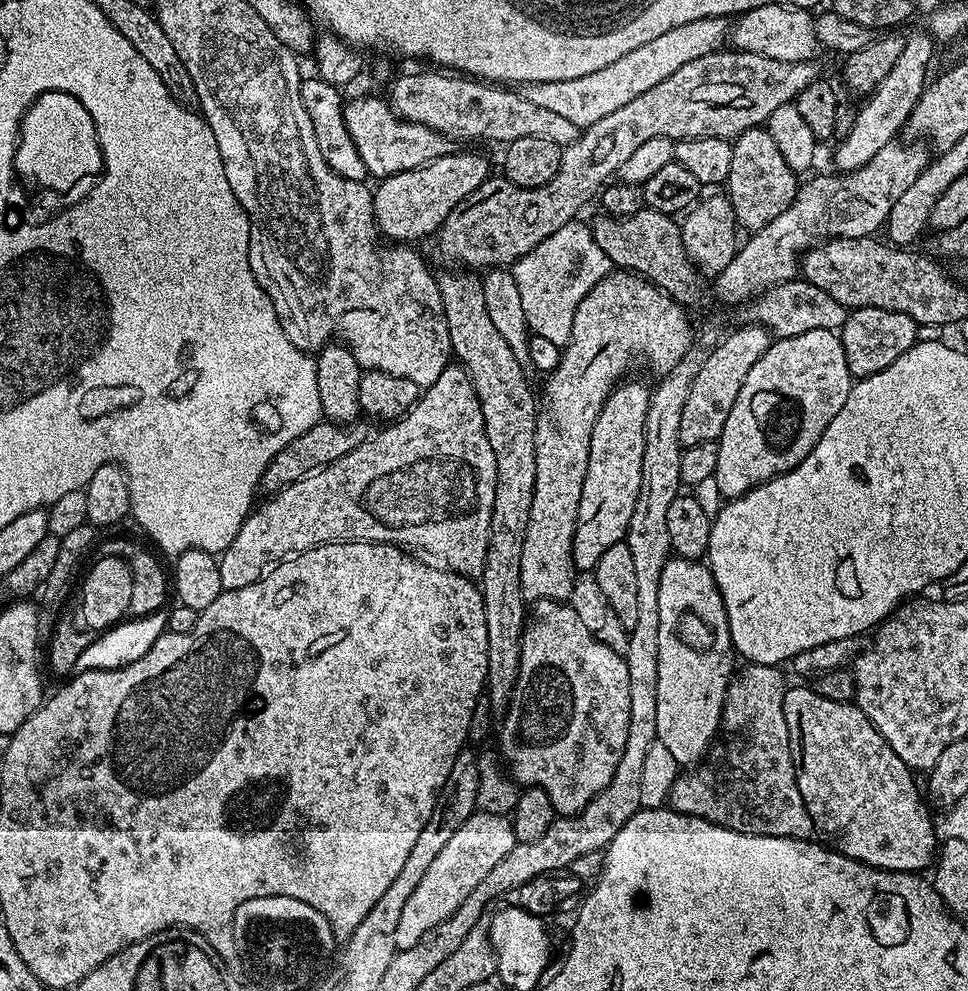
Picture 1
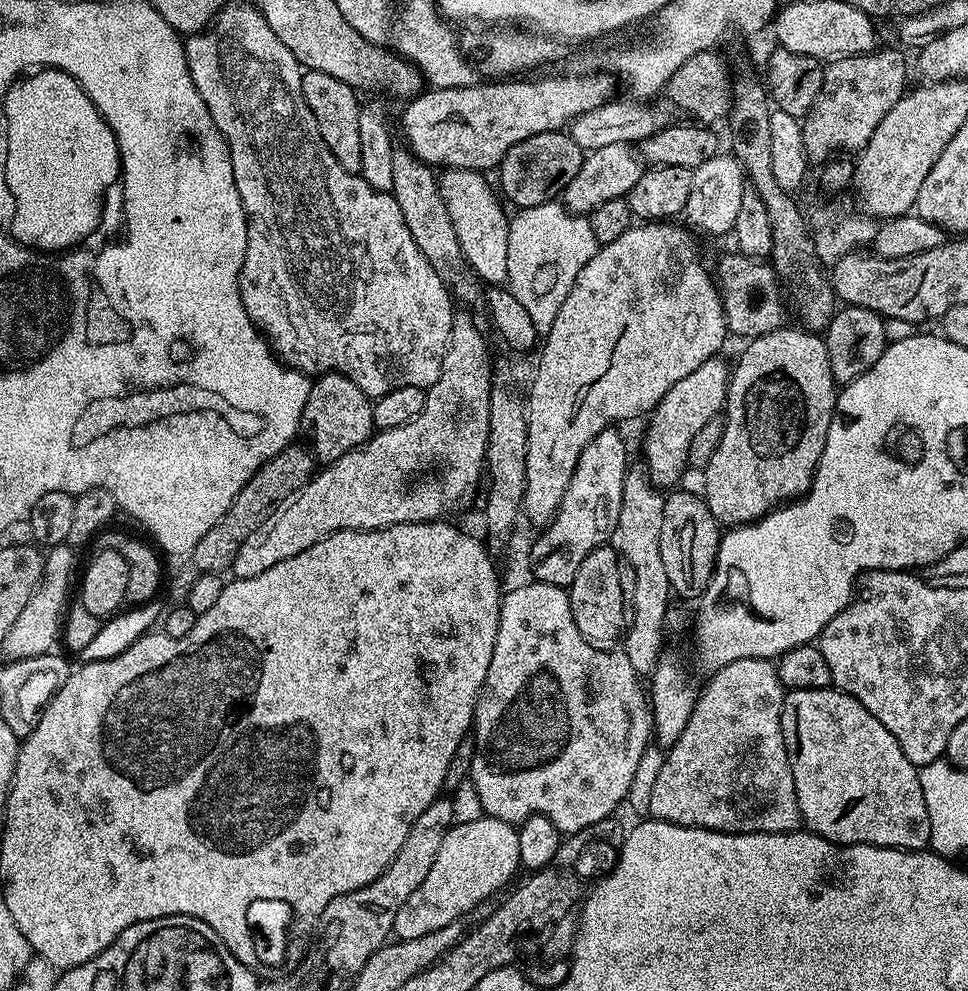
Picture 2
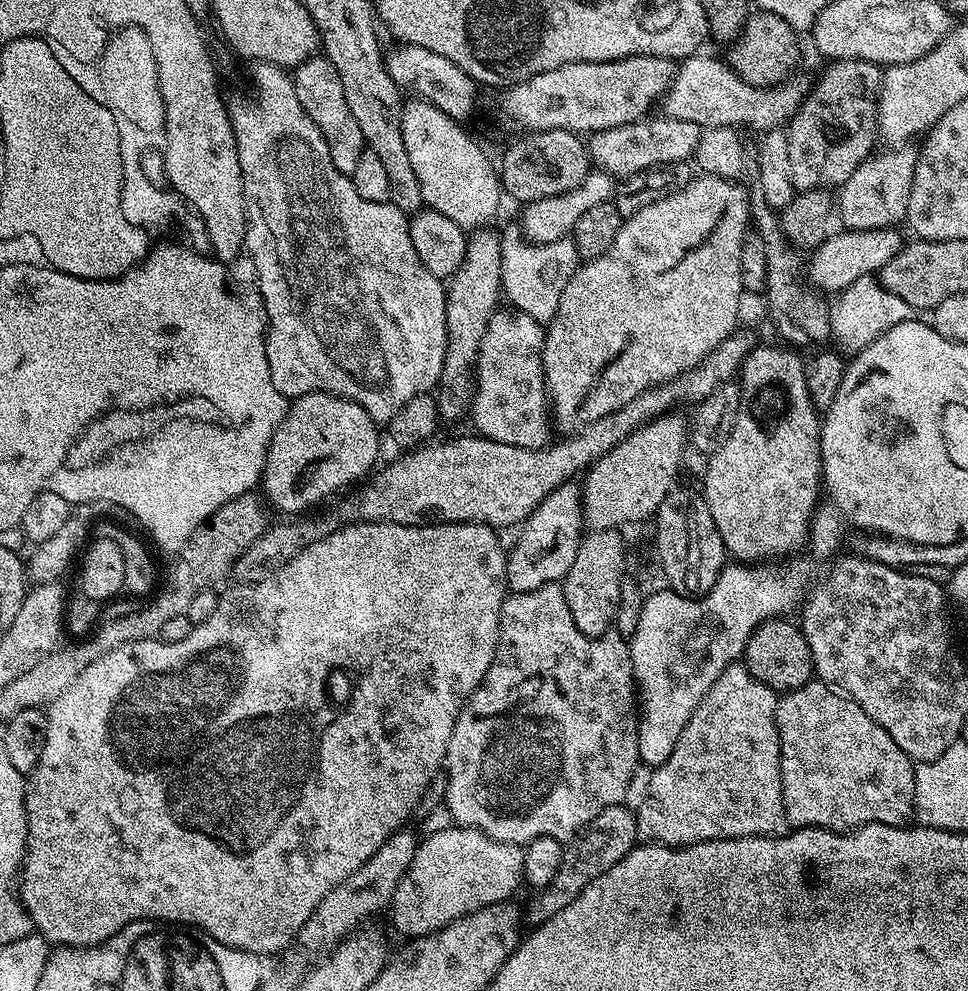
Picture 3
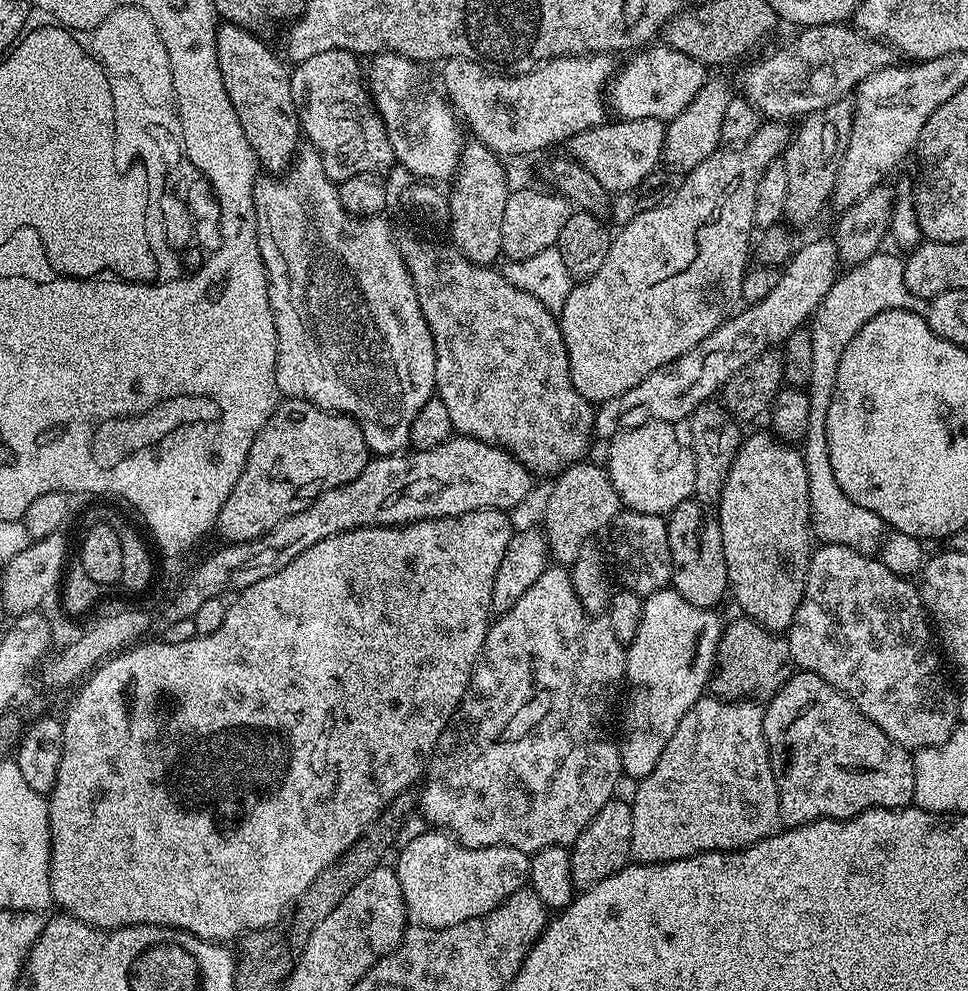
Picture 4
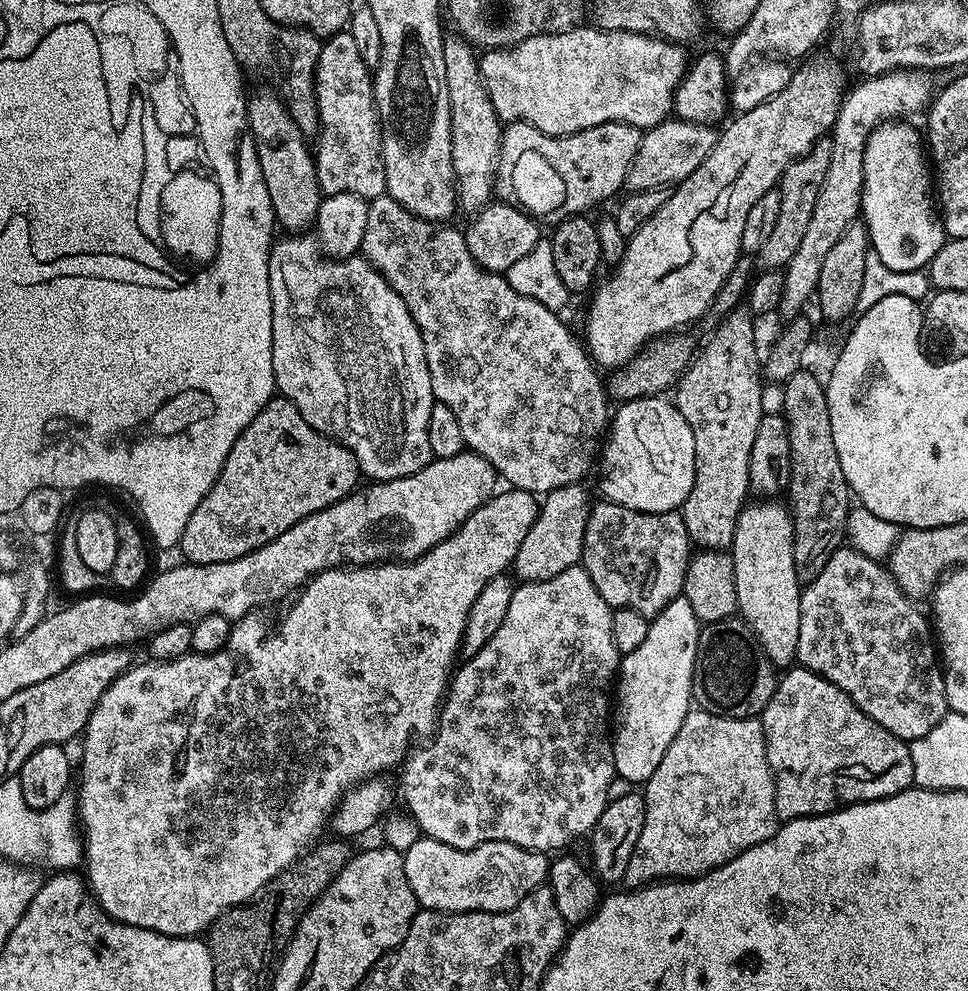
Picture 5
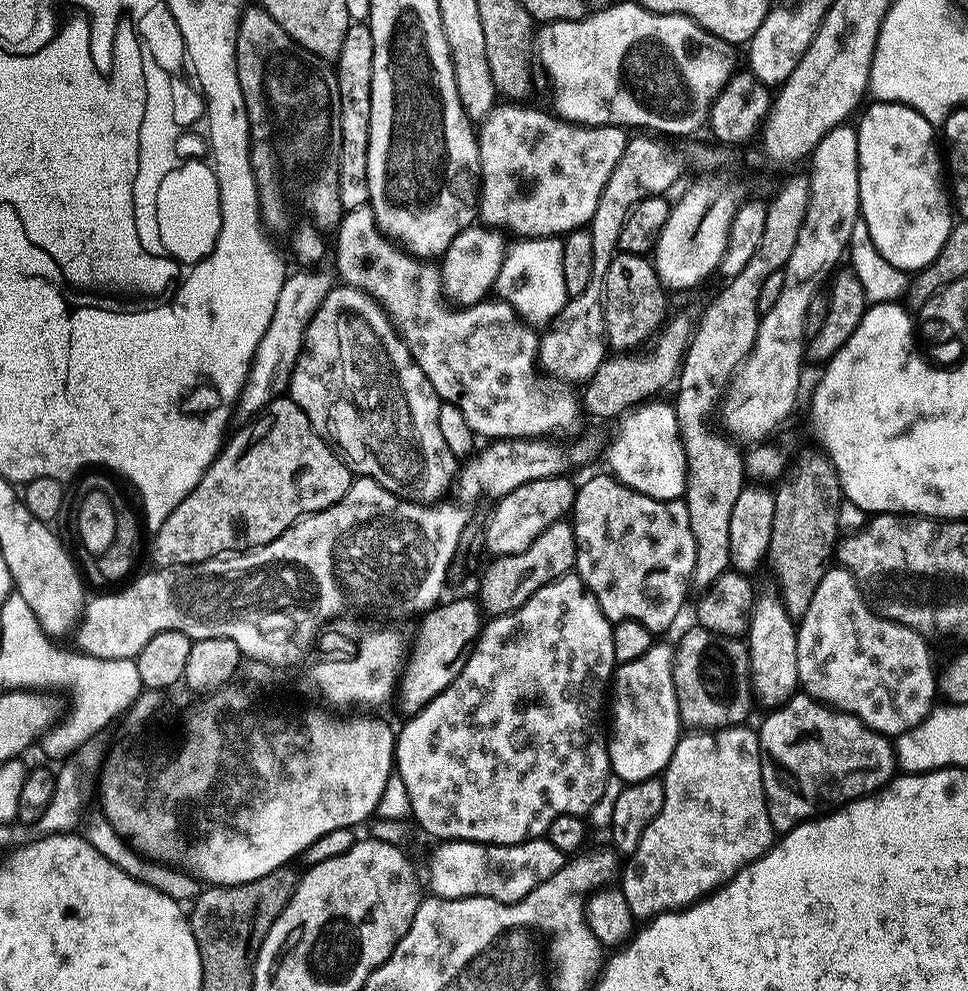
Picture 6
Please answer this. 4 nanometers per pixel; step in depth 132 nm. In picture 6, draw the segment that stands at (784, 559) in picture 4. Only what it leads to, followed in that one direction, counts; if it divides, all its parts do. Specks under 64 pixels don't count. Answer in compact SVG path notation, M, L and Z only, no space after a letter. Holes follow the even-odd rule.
M757 595L752 602L752 616L748 620L746 643L748 645L748 671L752 677L752 690L757 701L765 704L765 709L779 708L780 705L797 695L800 679L798 678L798 646L796 645L797 625L788 617L779 595Z

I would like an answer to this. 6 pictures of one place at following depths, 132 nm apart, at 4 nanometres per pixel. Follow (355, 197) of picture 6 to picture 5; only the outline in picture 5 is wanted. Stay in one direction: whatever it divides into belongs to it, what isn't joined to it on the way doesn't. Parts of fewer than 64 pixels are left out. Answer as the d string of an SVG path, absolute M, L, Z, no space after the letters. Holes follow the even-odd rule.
M341 30L335 36L327 37L323 41L320 50L320 62L316 66L316 109L320 115L318 121L318 137L320 141L314 144L314 157L317 170L317 180L320 183L320 190L324 196L330 194L358 194L366 201L373 200L379 196L385 195L384 187L386 186L386 174L384 173L384 163L382 162L382 154L380 153L380 118L376 115L376 99L372 93L373 73L366 66L366 62L362 62L362 53L359 52L354 38L346 30Z

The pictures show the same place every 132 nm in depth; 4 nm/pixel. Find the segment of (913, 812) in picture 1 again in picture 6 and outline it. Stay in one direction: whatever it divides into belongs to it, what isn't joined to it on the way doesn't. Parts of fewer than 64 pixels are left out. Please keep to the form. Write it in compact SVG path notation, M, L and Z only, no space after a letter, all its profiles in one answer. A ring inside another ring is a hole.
M797 694L767 715L758 727L758 735L773 833L786 833L825 810L870 796L897 775L893 741L849 712L839 712L807 694Z

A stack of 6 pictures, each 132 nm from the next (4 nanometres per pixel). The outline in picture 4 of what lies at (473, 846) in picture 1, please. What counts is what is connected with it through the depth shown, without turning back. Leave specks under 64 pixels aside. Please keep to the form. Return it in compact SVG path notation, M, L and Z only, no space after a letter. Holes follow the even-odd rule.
M428 830L432 832L424 832L421 836L416 836L404 849L399 849L400 857L394 861L394 867L398 874L398 886L402 886L402 898L404 905L408 911L409 921L418 928L445 928L446 926L458 926L458 922L466 922L475 916L484 916L490 910L494 910L506 898L510 898L510 894L514 894L522 887L528 884L528 865L530 863L529 853L522 850L514 850L513 848L467 848L461 844L459 840L453 838L449 833L443 830Z

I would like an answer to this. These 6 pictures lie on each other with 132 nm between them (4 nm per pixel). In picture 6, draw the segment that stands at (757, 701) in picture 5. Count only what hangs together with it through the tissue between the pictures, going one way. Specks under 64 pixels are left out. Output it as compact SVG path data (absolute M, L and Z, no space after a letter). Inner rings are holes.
M692 626L680 641L675 641L672 673L681 725L692 730L715 730L735 728L747 721L744 719L752 712L754 693L752 677L748 671L748 645L741 637L723 636L699 626Z

